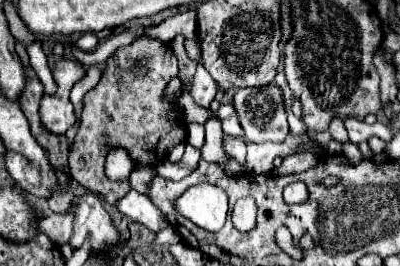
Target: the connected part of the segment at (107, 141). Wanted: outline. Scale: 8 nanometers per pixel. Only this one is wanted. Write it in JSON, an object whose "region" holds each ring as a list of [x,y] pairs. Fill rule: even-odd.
{"region":[[[139,35],[131,45],[117,49],[105,67],[99,85],[83,97],[81,125],[69,151],[71,177],[87,191],[115,205],[129,193],[129,181],[109,181],[105,175],[105,157],[111,149],[123,149],[133,161],[133,169],[155,167],[165,161],[175,145],[187,141],[187,125],[181,107],[165,97],[167,83],[177,77],[177,59],[165,43]]]}

